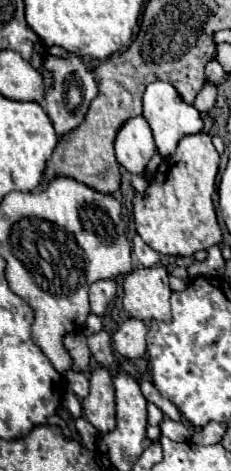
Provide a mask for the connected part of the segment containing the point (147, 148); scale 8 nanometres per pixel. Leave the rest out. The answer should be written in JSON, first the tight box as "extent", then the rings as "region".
{"extent":[114,115,156,173],"region":[[[136,115],[124,121],[114,139],[116,159],[130,173],[144,173],[154,149],[156,145],[152,129],[148,129],[148,121],[144,121],[144,115]]]}

